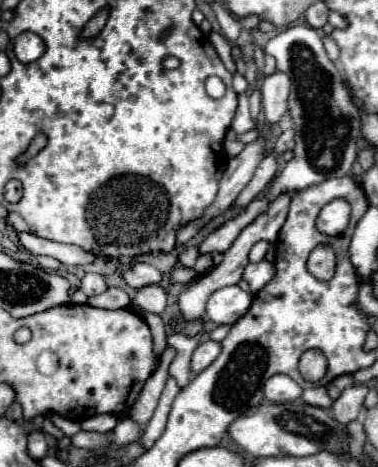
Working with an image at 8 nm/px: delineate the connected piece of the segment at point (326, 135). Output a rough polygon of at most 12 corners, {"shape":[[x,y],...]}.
{"shape":[[318,30],[274,36],[294,158],[200,252],[226,252],[280,194],[350,174],[360,110]]}

